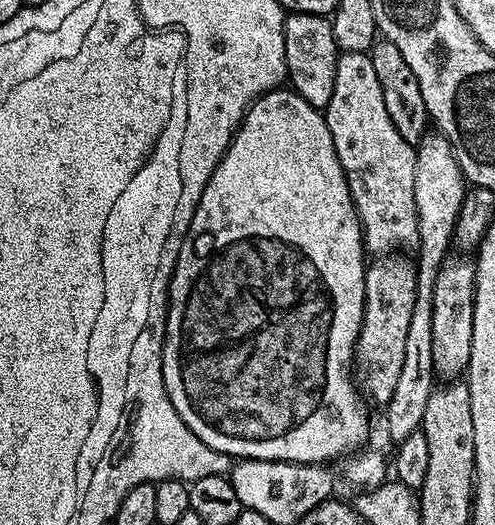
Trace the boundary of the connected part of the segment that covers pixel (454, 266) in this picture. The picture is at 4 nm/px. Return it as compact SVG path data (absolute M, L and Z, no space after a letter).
M450 257L442 264L432 293L432 361L435 376L442 381L465 376L472 357L474 265L469 258L454 258L458 259Z

